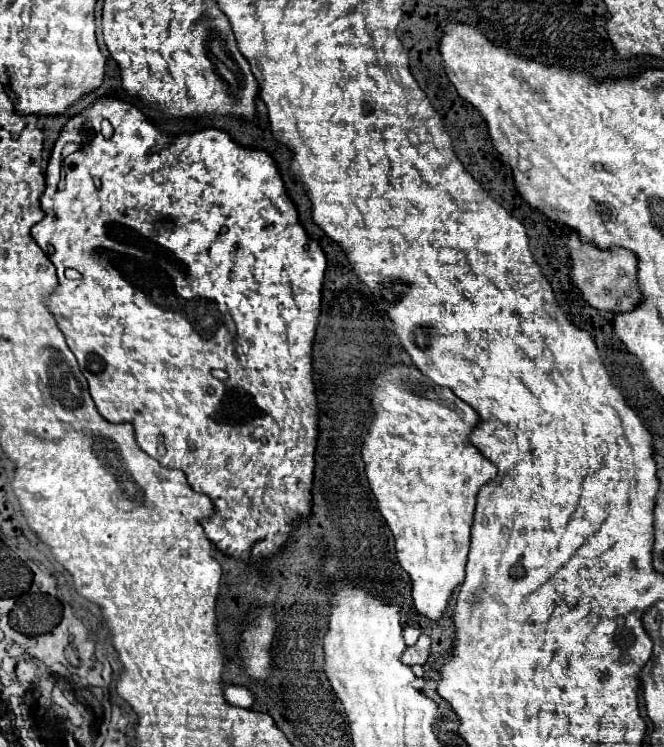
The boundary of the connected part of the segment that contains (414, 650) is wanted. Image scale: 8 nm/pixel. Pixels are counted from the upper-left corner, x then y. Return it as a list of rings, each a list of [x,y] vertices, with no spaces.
[[[421,634],[417,644],[415,646],[409,646],[403,654],[401,654],[401,662],[407,664],[407,666],[413,666],[413,664],[425,664],[427,656],[429,656],[429,646],[431,646],[431,640],[427,634]]]

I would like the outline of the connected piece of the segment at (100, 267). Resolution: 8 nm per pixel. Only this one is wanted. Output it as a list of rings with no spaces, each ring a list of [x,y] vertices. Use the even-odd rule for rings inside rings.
[[[101,98],[97,100],[91,108],[87,108],[83,114],[79,116],[73,116],[69,118],[65,130],[61,132],[59,140],[55,142],[53,146],[53,152],[51,152],[51,160],[49,160],[49,166],[47,166],[47,174],[45,174],[45,192],[43,192],[43,198],[41,198],[41,208],[45,212],[45,220],[41,220],[39,224],[35,224],[31,228],[31,236],[33,240],[37,242],[37,246],[47,254],[47,258],[55,264],[57,268],[57,278],[59,278],[59,286],[53,290],[53,294],[49,294],[49,298],[45,300],[45,306],[47,310],[55,316],[55,322],[59,326],[59,330],[63,332],[65,340],[67,340],[67,346],[71,348],[71,352],[75,354],[77,362],[79,362],[79,368],[83,372],[83,376],[87,378],[89,382],[89,392],[91,392],[91,398],[99,410],[99,414],[109,420],[109,422],[131,422],[133,424],[133,430],[135,430],[135,442],[139,444],[139,448],[143,452],[147,452],[151,458],[159,460],[163,466],[169,466],[169,468],[179,468],[187,474],[187,482],[193,490],[199,490],[203,494],[207,494],[215,506],[215,514],[211,518],[203,518],[201,520],[201,526],[207,534],[207,538],[225,554],[229,556],[235,556],[235,558],[241,558],[241,560],[249,560],[249,558],[265,558],[269,554],[275,554],[289,538],[289,532],[295,524],[295,520],[303,514],[309,514],[311,512],[311,486],[313,486],[313,468],[315,468],[315,460],[313,460],[313,454],[315,454],[315,442],[317,442],[317,400],[315,400],[315,386],[313,386],[313,370],[311,370],[311,344],[313,344],[313,338],[315,338],[315,326],[317,326],[317,320],[319,320],[319,306],[321,306],[321,286],[323,286],[323,274],[325,274],[325,264],[327,264],[327,258],[323,254],[323,250],[319,248],[319,244],[313,240],[307,238],[307,232],[303,230],[303,226],[299,224],[297,220],[297,210],[295,210],[295,204],[289,200],[285,188],[283,188],[283,180],[281,180],[281,174],[277,170],[277,164],[273,162],[273,158],[263,152],[263,150],[249,150],[249,148],[243,148],[239,144],[235,144],[227,132],[223,130],[215,130],[215,128],[207,128],[207,130],[201,130],[201,132],[193,132],[191,136],[165,136],[155,124],[151,124],[143,112],[129,104],[129,102],[123,102],[123,100],[117,100],[117,98]],[[103,120],[109,120],[111,126],[113,126],[113,136],[111,138],[103,138],[101,134],[101,122]],[[69,142],[75,142],[81,146],[81,150],[77,150],[75,154],[69,154],[61,160],[61,152],[65,148],[65,144]],[[67,270],[77,270],[81,274],[81,278],[77,280],[71,280],[65,276]],[[233,320],[235,324],[235,334],[231,334],[227,330],[227,322]],[[213,370],[225,370],[227,372],[227,380],[217,380],[211,372]],[[255,550],[259,550],[259,556],[249,556],[253,554]]]

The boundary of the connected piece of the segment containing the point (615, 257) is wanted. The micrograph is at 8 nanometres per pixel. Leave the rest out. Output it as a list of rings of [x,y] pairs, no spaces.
[[[571,234],[567,238],[567,246],[571,252],[571,262],[573,262],[571,278],[581,290],[583,298],[593,308],[617,314],[617,312],[631,312],[643,302],[643,294],[637,284],[637,256],[631,250],[625,250],[621,246],[599,250],[593,244],[581,242],[577,234]]]

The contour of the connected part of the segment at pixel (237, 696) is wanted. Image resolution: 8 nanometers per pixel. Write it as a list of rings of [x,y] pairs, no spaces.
[[[225,686],[225,698],[227,698],[227,704],[239,706],[239,708],[249,708],[253,704],[253,694],[243,686]]]

